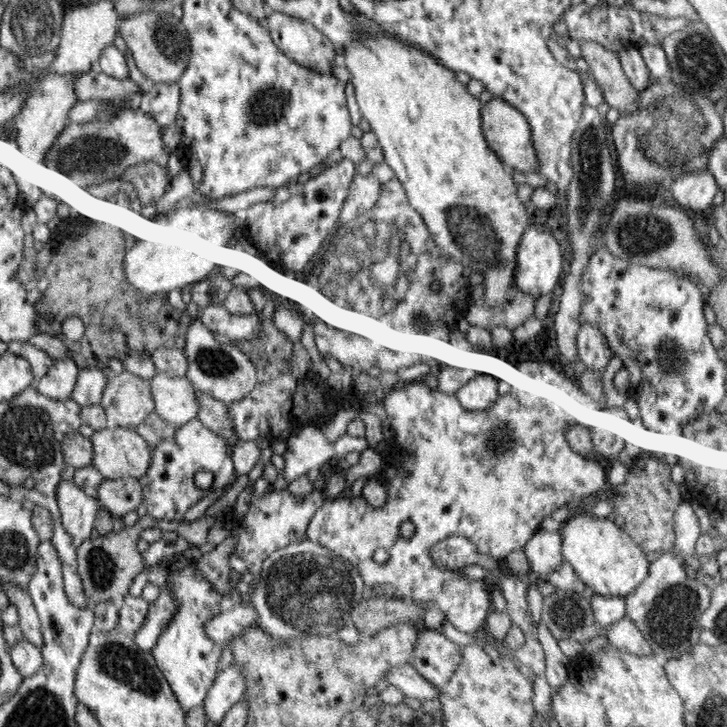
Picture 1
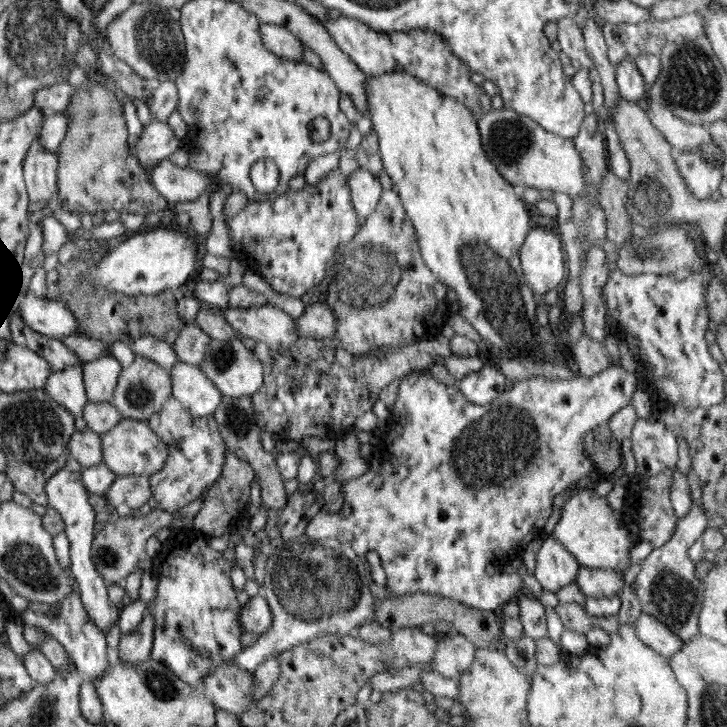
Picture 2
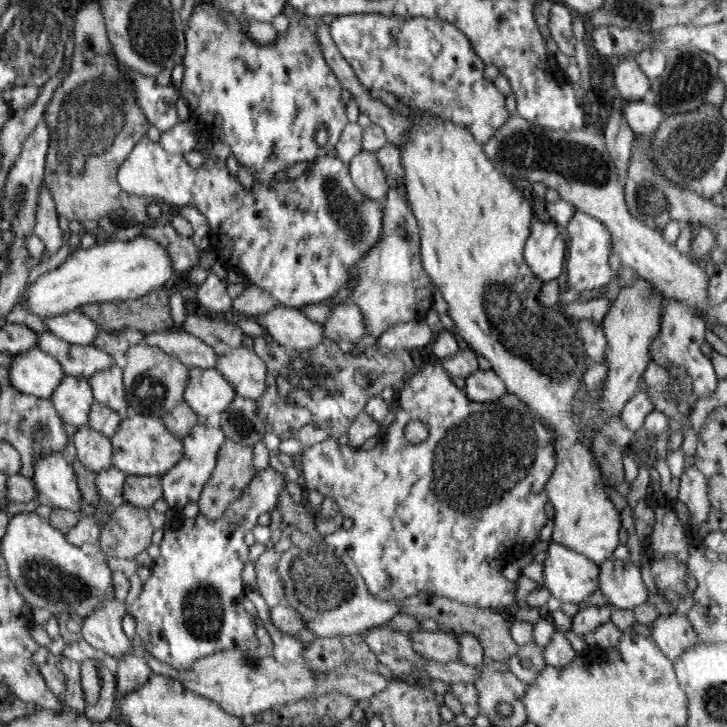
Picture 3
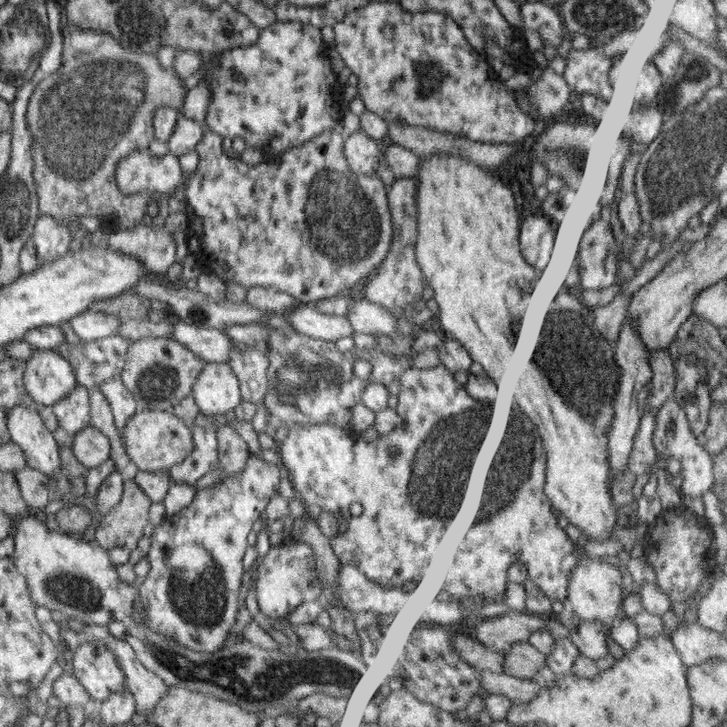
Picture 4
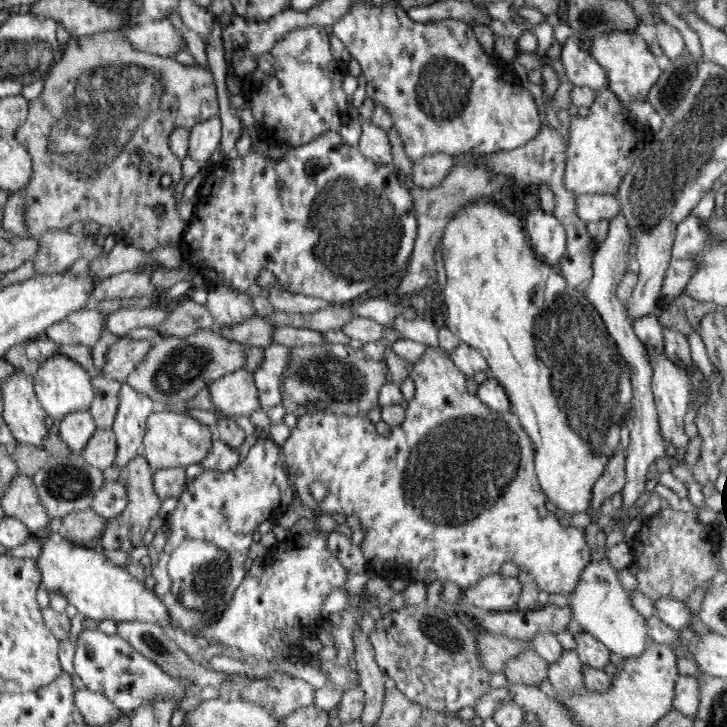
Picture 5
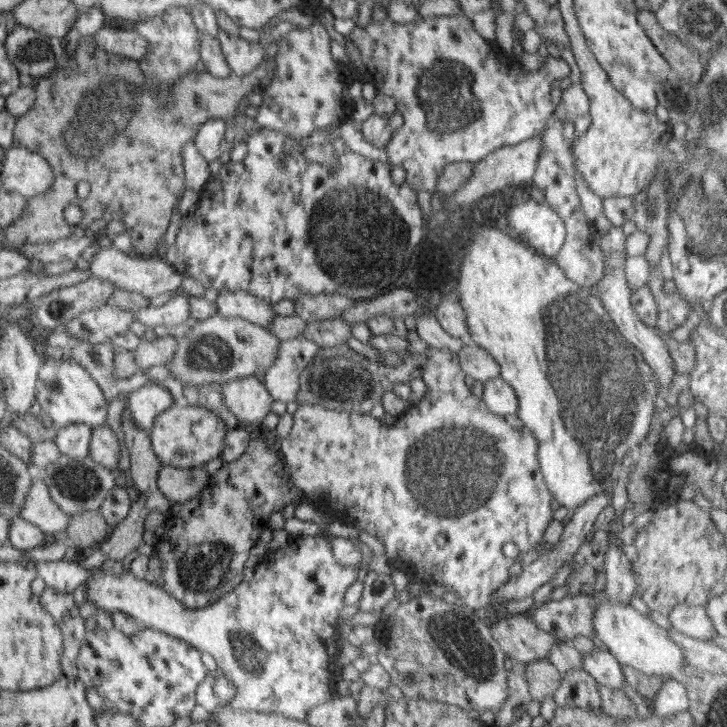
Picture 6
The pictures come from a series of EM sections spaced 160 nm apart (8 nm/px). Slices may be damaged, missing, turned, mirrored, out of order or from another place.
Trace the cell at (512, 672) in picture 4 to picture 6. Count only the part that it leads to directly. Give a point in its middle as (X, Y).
(544, 680)

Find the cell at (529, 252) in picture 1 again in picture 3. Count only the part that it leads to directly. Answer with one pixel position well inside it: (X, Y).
(544, 253)

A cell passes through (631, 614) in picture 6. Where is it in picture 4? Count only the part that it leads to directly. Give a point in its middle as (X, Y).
(595, 589)

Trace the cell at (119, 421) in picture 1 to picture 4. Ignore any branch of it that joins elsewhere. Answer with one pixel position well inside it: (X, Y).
(160, 372)

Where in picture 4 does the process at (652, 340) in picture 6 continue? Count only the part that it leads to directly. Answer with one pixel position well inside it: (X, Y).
(673, 436)

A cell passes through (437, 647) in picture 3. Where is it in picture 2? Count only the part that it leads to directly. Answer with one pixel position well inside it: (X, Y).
(318, 681)

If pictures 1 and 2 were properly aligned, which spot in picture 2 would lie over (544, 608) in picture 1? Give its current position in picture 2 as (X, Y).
(546, 604)

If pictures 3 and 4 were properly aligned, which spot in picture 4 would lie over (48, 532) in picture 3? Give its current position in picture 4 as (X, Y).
(44, 530)

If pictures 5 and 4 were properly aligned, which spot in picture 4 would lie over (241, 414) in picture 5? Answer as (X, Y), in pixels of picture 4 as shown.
(236, 412)

